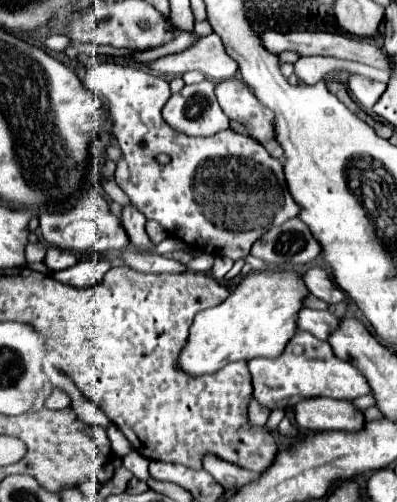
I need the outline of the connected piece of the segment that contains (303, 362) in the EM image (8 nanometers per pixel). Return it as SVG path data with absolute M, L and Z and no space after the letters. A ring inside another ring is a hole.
M297 331L293 341L287 343L285 351L275 359L251 359L247 363L253 379L253 399L267 409L287 409L295 407L303 399L311 397L331 397L353 401L357 397L369 395L371 387L365 375L351 363L341 361L327 341L313 337L307 331Z

